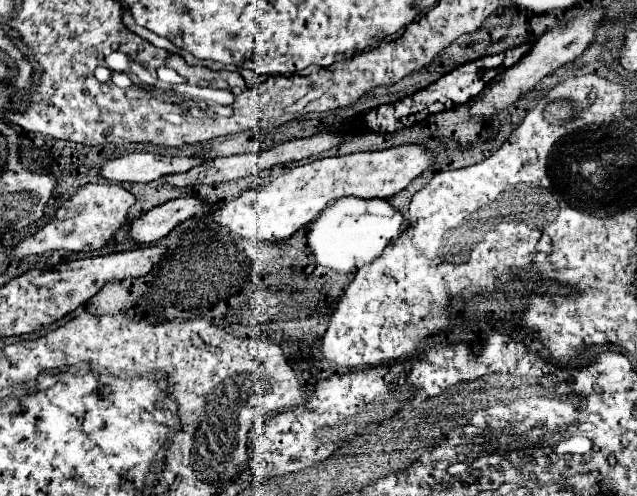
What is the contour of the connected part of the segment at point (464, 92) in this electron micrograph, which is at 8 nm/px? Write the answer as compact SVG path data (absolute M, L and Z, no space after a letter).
M524 43L524 45L518 45L518 47L512 47L508 51L502 51L498 55L488 55L488 57L482 57L482 59L474 59L466 65L460 65L458 69L446 73L444 77L440 77L436 83L428 85L426 89L402 99L402 101L396 101L396 103L390 103L390 105L380 105L368 113L362 115L362 123L370 129L370 131L386 131L386 133L392 133L392 131L398 131L398 129L404 129L404 127L410 127L422 119L426 119L430 113L438 113L438 111L446 111L446 109L452 109L452 105L462 105L462 103L468 103L472 97L480 95L484 91L484 87L500 75L500 71L506 71L510 69L514 63L518 63L522 59L522 55L526 55L530 51L532 43Z

